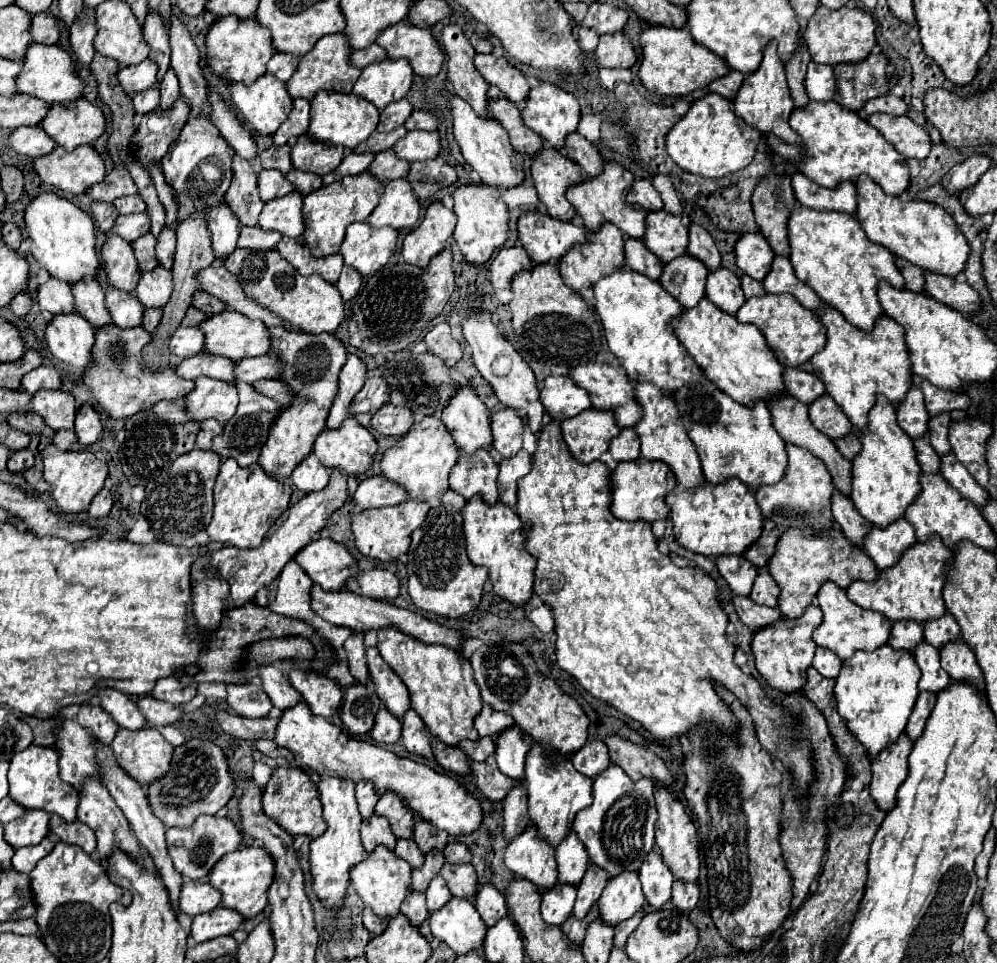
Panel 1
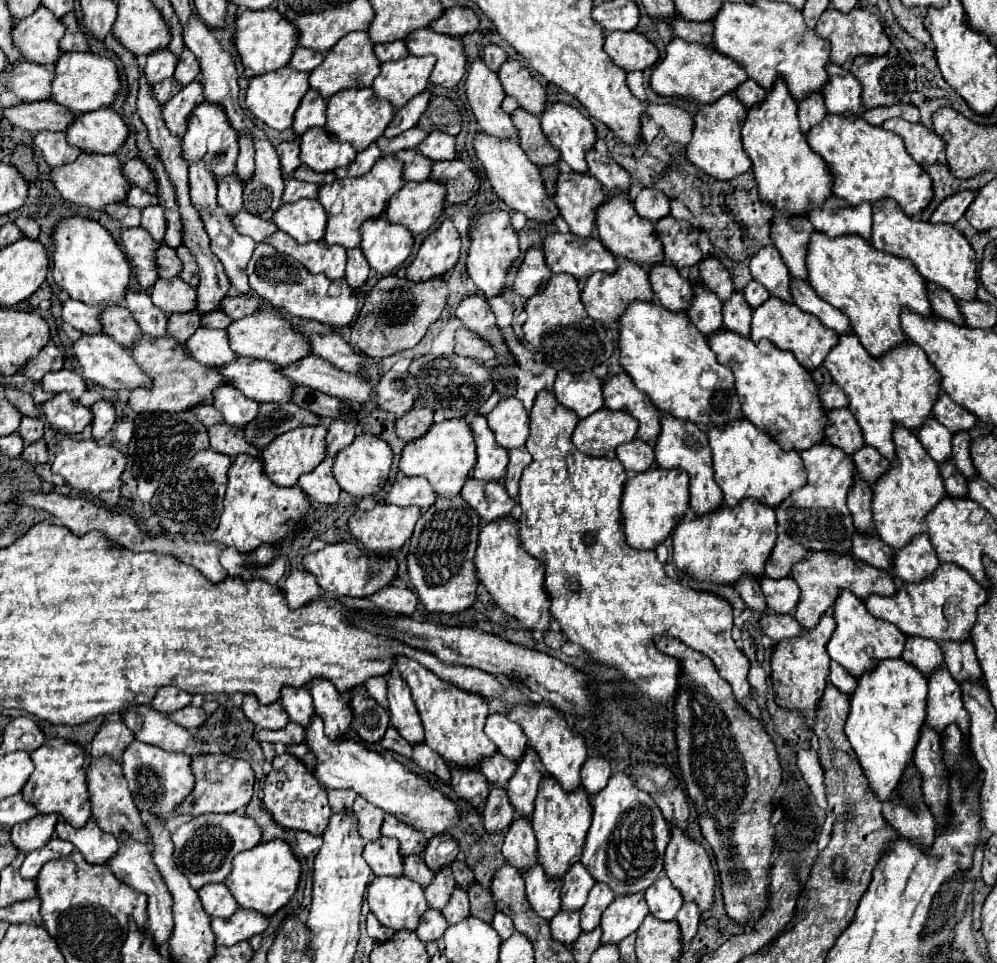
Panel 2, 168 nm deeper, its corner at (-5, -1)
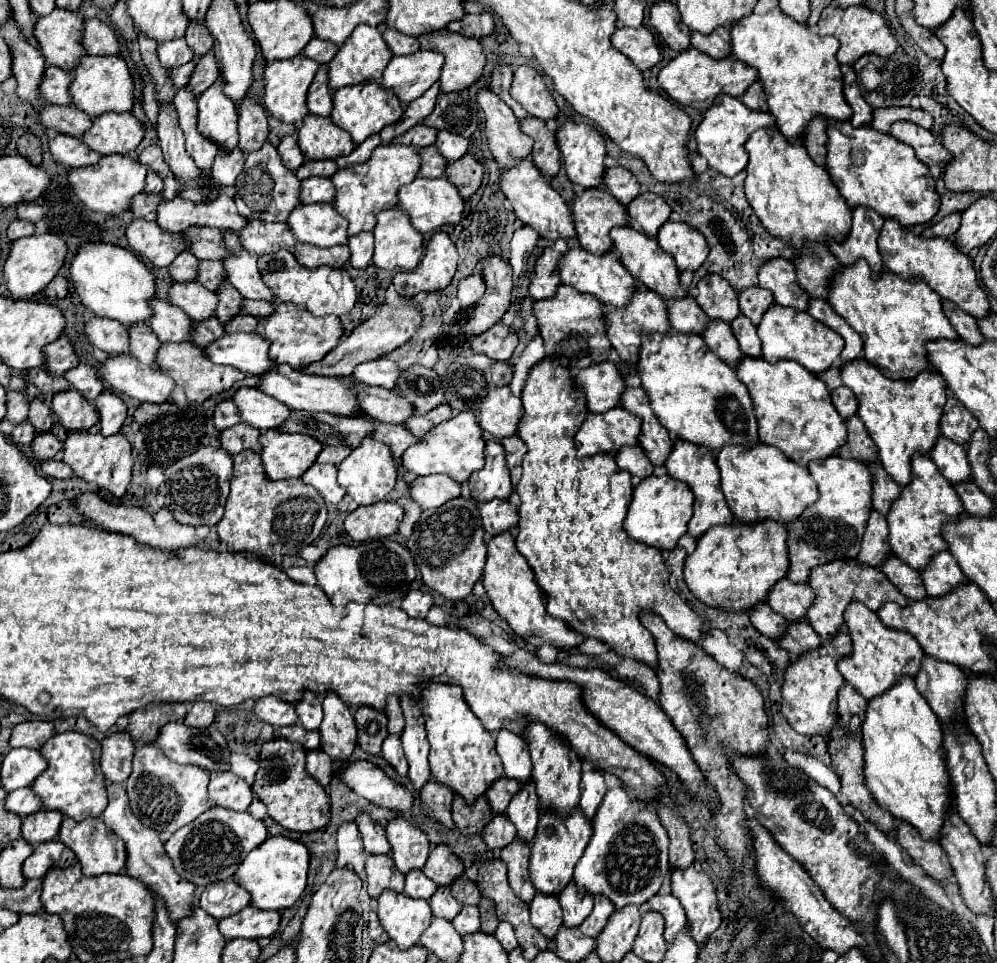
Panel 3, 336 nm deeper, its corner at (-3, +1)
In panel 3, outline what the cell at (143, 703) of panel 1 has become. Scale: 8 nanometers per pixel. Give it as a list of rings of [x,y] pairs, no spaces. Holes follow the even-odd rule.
[[[194,702],[194,706],[190,708],[188,716],[184,718],[184,724],[188,726],[198,726],[198,728],[206,728],[212,724],[216,714],[216,708],[208,702]]]

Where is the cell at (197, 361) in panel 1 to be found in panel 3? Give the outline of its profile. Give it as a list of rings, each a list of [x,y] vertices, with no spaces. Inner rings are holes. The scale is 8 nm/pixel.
[[[274,364],[268,374],[260,376],[260,384],[258,390],[262,390],[264,394],[280,400],[282,404],[286,404],[288,408],[294,410],[310,410],[310,412],[330,412],[330,414],[340,414],[340,416],[352,416],[354,412],[360,410],[354,392],[350,390],[350,386],[342,384],[336,378],[328,378],[328,376],[310,376],[304,374],[302,370],[294,370],[288,364]]]

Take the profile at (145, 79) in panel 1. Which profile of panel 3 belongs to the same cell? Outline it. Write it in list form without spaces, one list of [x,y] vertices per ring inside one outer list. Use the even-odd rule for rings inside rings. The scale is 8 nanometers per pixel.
[[[180,38],[180,40],[158,44],[158,60],[166,70],[170,70],[174,66],[182,66],[182,64],[190,62],[192,60],[192,52],[190,52],[186,40]]]

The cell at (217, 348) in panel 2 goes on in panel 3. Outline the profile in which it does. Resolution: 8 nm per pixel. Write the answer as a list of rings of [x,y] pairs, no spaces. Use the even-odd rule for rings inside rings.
[[[224,334],[204,348],[204,354],[214,364],[234,366],[248,374],[264,374],[274,360],[268,356],[268,340],[254,334]]]

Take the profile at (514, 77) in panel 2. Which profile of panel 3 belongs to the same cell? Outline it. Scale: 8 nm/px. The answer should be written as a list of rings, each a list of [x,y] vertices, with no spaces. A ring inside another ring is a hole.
[[[520,66],[514,72],[510,94],[514,96],[514,100],[518,100],[522,104],[522,108],[530,116],[548,120],[548,118],[556,118],[556,114],[558,114],[558,106],[556,106],[554,98],[548,94],[546,84],[536,68]]]

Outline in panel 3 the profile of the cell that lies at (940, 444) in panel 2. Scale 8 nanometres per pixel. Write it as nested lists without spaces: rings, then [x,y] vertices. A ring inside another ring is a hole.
[[[938,436],[936,444],[930,450],[930,458],[934,460],[934,464],[938,466],[938,470],[944,474],[948,482],[956,484],[956,482],[970,480],[970,468],[968,468],[964,446],[944,436]]]

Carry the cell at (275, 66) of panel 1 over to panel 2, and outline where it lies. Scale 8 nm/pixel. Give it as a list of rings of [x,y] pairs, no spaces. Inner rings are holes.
[[[296,48],[296,52],[294,52],[294,56],[292,56],[292,60],[290,60],[288,66],[294,66],[294,68],[298,68],[298,70],[310,72],[310,70],[314,70],[316,66],[320,66],[322,60],[324,60],[324,54],[318,52],[318,50]]]

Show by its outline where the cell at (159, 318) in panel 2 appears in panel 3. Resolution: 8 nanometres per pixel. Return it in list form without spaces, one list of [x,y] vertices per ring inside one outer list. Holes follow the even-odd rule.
[[[156,298],[148,300],[148,306],[152,306],[148,326],[160,338],[160,342],[184,342],[190,338],[192,320],[180,308]]]

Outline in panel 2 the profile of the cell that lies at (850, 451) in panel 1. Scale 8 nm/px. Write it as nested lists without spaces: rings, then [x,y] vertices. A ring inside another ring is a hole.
[[[862,446],[862,450],[854,452],[852,460],[854,460],[862,480],[866,480],[870,486],[874,486],[874,482],[880,476],[884,476],[890,466],[890,462],[882,454],[876,456],[876,448],[872,448],[872,446]]]

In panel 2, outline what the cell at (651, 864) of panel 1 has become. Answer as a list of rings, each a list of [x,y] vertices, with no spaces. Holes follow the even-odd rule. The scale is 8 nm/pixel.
[[[662,874],[662,878],[658,878],[658,882],[646,890],[646,902],[650,908],[650,914],[656,916],[658,920],[676,920],[678,910],[682,908],[684,900],[678,894],[678,890],[674,890],[672,882]]]

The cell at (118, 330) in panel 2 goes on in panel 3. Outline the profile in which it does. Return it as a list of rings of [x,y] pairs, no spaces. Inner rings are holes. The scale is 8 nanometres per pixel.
[[[146,322],[144,324],[132,324],[128,328],[128,336],[130,336],[130,354],[136,356],[142,364],[154,364],[160,340],[148,328],[148,324]]]

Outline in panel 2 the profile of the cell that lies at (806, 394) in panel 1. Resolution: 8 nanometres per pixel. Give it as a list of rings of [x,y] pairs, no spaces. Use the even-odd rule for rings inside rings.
[[[822,384],[820,386],[820,398],[824,402],[824,406],[828,410],[834,410],[834,408],[846,408],[848,406],[848,396],[844,394],[844,390],[838,388],[838,384]]]

